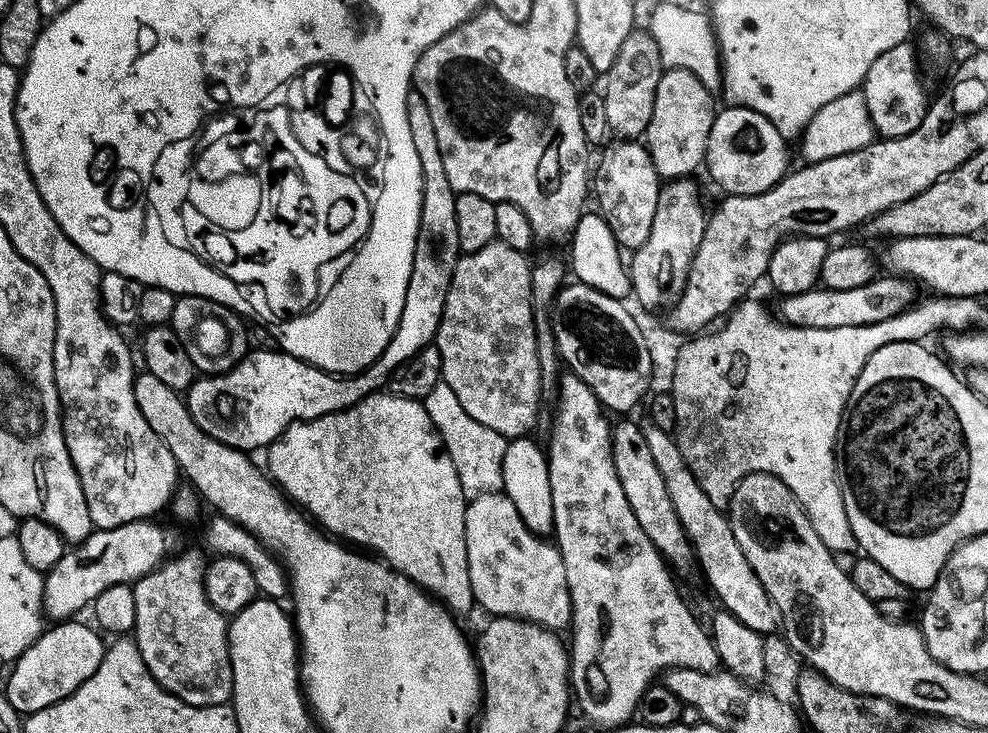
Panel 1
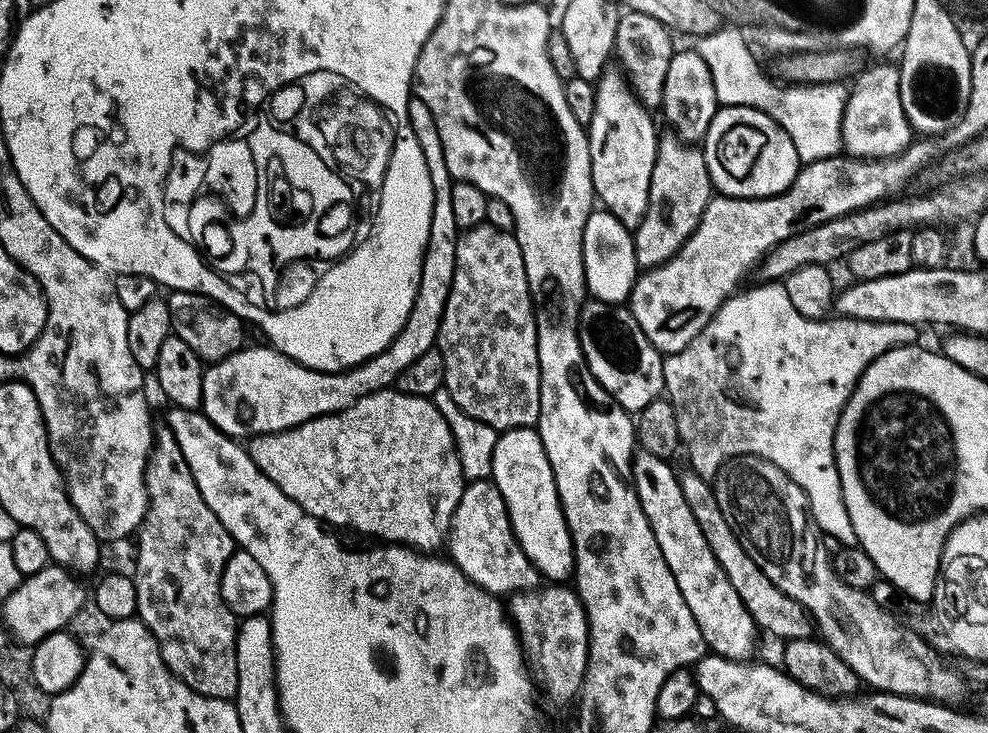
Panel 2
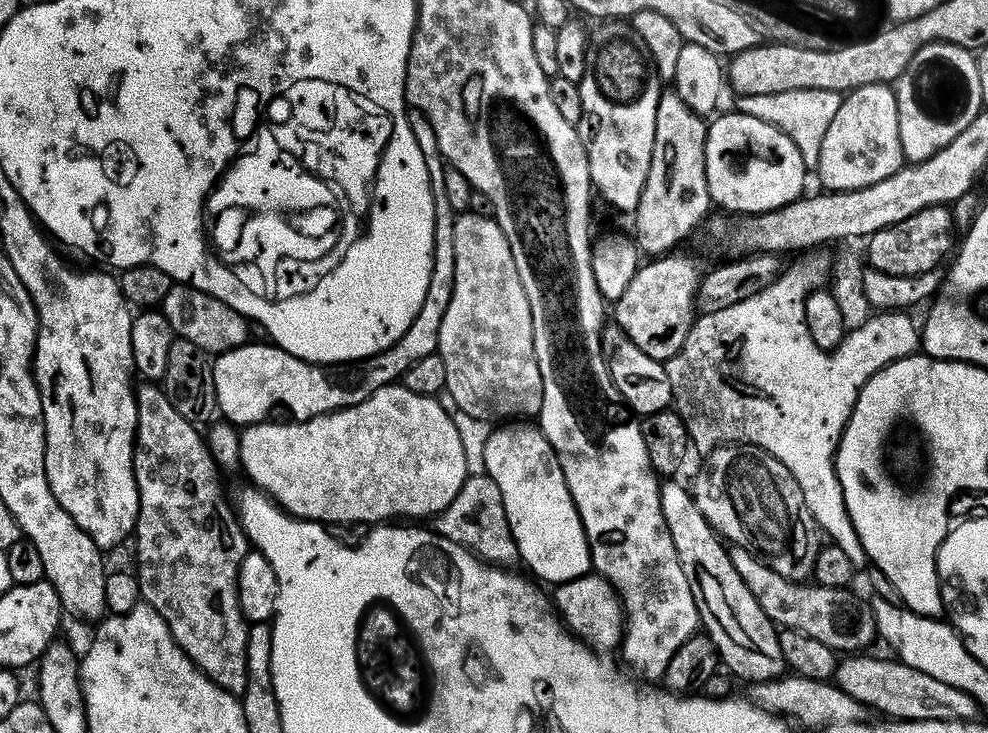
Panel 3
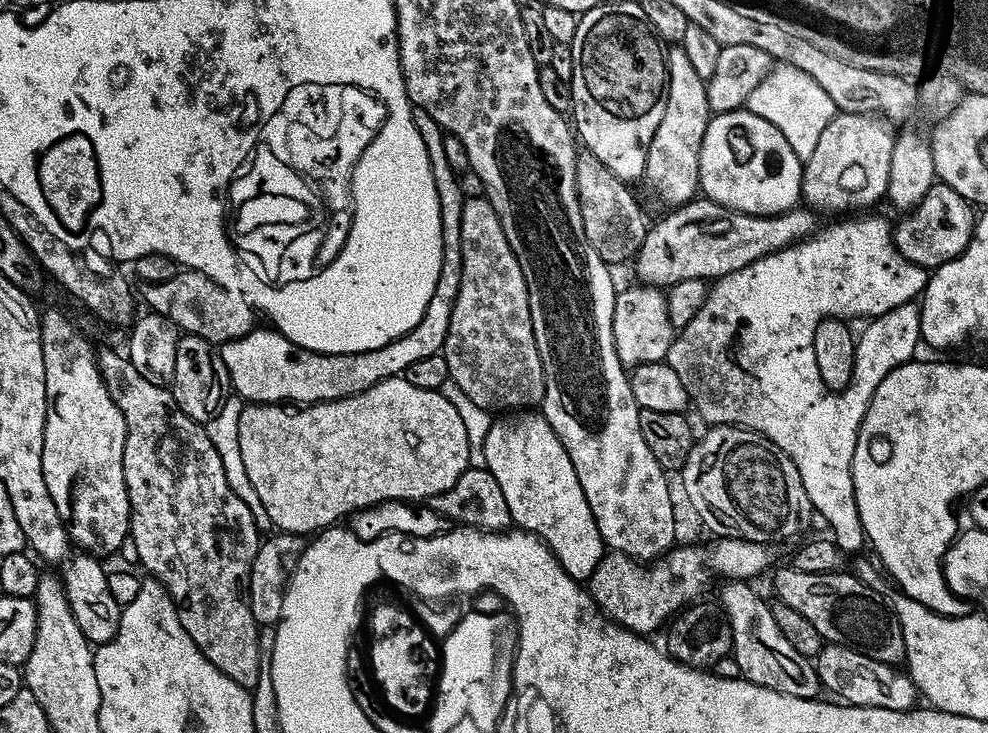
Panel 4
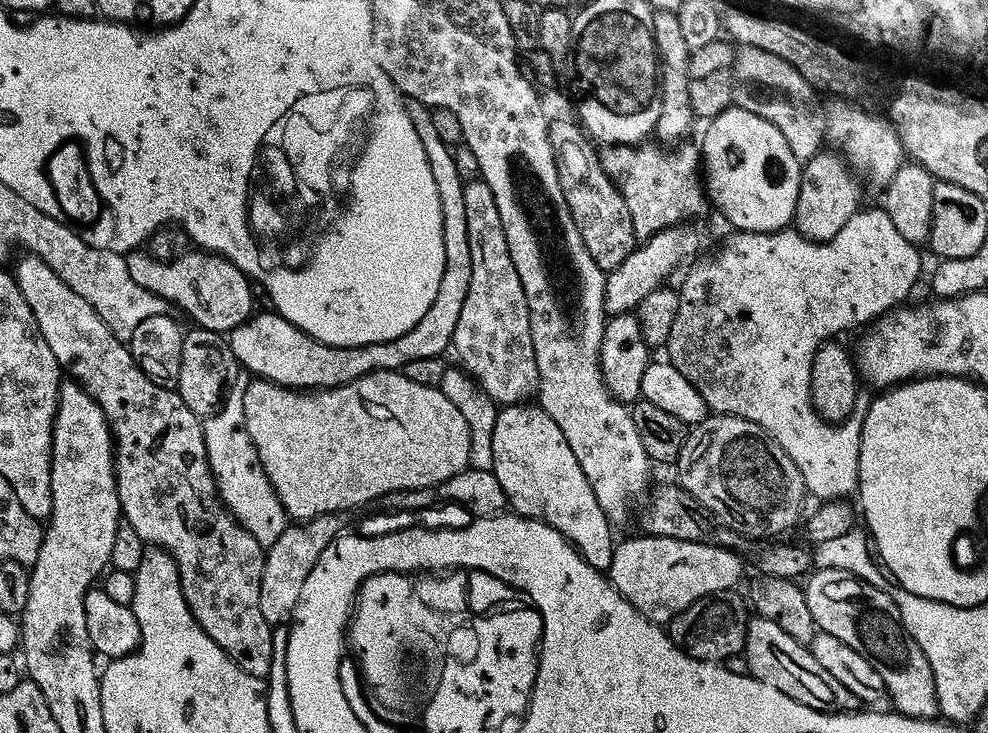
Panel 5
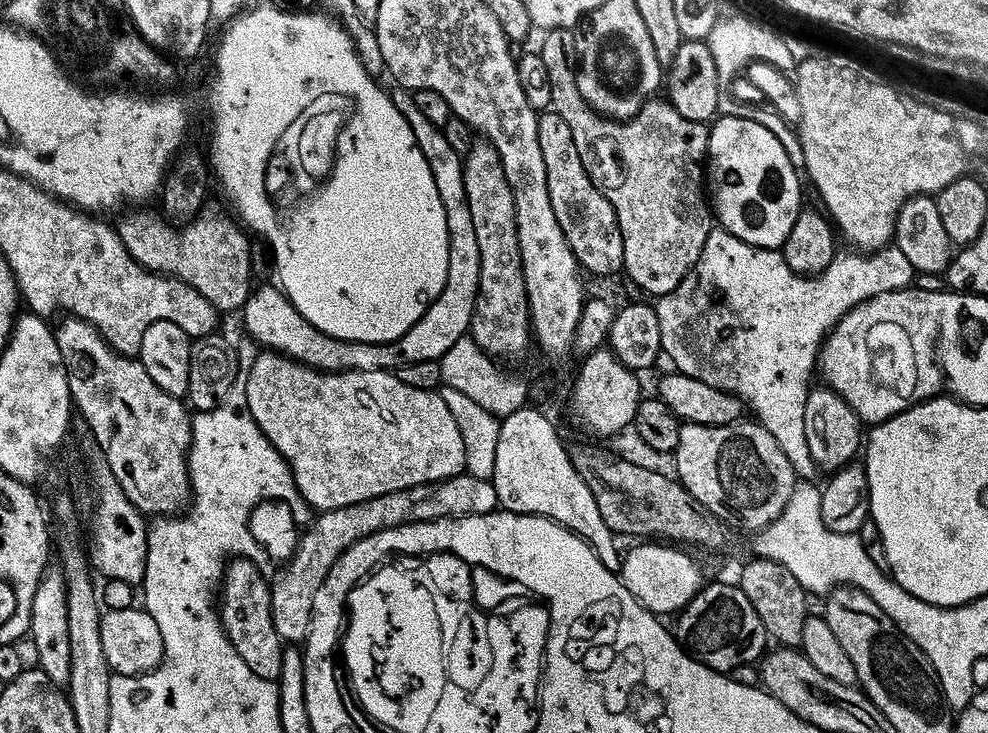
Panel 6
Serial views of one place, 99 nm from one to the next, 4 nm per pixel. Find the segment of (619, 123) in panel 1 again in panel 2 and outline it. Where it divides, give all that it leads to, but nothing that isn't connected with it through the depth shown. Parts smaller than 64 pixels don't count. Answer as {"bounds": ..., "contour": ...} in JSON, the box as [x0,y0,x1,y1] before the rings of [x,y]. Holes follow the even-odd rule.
{"bounds":[614,11,676,110],"contour":[[[629,11],[620,15],[618,30],[615,32],[614,54],[637,100],[649,110],[659,109],[662,104],[666,72],[676,51],[672,39],[671,31],[650,15]]]}

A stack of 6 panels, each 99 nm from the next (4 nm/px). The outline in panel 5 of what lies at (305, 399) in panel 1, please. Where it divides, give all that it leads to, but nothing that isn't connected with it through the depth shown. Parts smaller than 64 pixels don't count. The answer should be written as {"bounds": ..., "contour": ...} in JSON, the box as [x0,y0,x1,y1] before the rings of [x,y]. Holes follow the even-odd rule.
{"bounds":[226,99,470,388],"contour":[[[405,99],[404,105],[406,114],[410,114],[410,122],[414,122],[414,130],[418,130],[422,150],[426,150],[426,162],[430,162],[430,174],[434,174],[434,186],[438,186],[438,198],[442,206],[444,269],[442,282],[438,282],[438,294],[434,294],[434,302],[430,302],[430,310],[422,314],[422,318],[409,332],[398,338],[353,348],[318,342],[310,334],[298,330],[298,326],[286,322],[286,318],[282,318],[275,310],[257,311],[249,316],[246,323],[226,336],[241,369],[248,371],[249,368],[253,377],[280,384],[283,388],[337,388],[369,376],[371,372],[402,370],[406,362],[414,362],[414,358],[443,357],[444,351],[447,353],[451,349],[454,326],[458,326],[466,294],[470,294],[470,234],[466,234],[466,205],[462,199],[466,182],[458,174],[458,166],[454,166],[453,149],[442,142],[442,138],[438,138],[432,109],[417,100]]]}

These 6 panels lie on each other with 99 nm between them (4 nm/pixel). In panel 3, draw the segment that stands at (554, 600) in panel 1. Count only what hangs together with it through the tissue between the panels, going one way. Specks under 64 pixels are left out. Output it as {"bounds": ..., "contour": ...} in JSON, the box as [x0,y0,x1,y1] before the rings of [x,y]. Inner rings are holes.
{"bounds":[435,474,517,566],"contour":[[[487,474],[469,476],[462,490],[454,494],[454,502],[450,502],[450,506],[440,512],[435,524],[437,536],[444,536],[447,540],[469,548],[481,560],[497,566],[512,566],[517,563],[516,543],[510,534],[506,510],[502,506],[502,490],[498,490],[498,485]]]}

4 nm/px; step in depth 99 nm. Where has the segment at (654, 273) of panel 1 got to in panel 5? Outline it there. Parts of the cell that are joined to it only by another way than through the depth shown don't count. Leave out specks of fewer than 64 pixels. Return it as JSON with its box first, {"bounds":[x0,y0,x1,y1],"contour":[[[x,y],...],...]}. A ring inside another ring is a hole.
{"bounds":[652,11,694,146],"contour":[[[653,11],[652,33],[656,43],[656,55],[660,62],[660,117],[656,123],[654,136],[661,145],[676,146],[687,137],[684,135],[691,130],[692,120],[694,121],[688,85],[692,57],[675,12]]]}

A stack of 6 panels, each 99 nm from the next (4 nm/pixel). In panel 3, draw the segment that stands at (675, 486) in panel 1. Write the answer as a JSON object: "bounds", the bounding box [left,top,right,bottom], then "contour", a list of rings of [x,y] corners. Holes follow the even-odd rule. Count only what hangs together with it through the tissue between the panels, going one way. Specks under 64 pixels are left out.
{"bounds":[728,547,878,654],"contour":[[[729,547],[728,557],[734,562],[734,570],[738,570],[738,574],[742,574],[742,582],[746,582],[746,586],[750,586],[750,594],[754,594],[754,598],[758,598],[758,606],[762,606],[762,610],[766,610],[766,614],[772,620],[772,623],[780,628],[798,630],[810,638],[831,644],[833,648],[844,654],[852,654],[857,650],[867,649],[864,647],[872,639],[877,639],[878,620],[872,617],[871,610],[852,593],[852,590],[848,588],[831,588],[815,582],[787,580],[782,574],[778,574],[771,568],[769,564],[764,563],[760,557],[752,555],[751,552],[744,548]]]}

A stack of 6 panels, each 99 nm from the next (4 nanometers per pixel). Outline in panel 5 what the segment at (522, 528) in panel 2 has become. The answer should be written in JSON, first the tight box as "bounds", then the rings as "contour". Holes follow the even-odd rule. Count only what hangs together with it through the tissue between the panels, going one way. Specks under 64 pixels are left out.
{"bounds":[491,402,614,573],"contour":[[[525,402],[510,404],[497,411],[494,422],[494,466],[491,472],[502,485],[507,507],[515,515],[549,524],[568,539],[569,544],[587,564],[594,566],[599,572],[607,573],[614,547],[613,525],[608,523],[602,506],[598,506],[598,498],[594,498],[594,490],[590,490],[590,482],[586,482],[586,474],[582,474],[578,458],[574,458],[574,450],[570,450],[562,430],[558,430],[558,422],[554,422],[554,418],[550,418],[544,408]]]}

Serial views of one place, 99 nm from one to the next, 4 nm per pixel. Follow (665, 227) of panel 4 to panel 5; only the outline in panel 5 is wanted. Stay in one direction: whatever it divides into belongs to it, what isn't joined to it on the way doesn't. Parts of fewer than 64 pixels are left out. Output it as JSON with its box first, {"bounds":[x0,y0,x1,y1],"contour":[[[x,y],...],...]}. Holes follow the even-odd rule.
{"bounds":[604,226,701,317],"contour":[[[677,226],[662,230],[633,248],[630,255],[622,262],[622,266],[605,275],[604,310],[609,317],[623,316],[639,308],[642,298],[646,298],[646,294],[650,294],[655,288],[661,287],[667,281],[664,279],[679,264],[687,265],[693,258],[701,255],[699,254],[700,232],[692,227],[696,226]]]}

